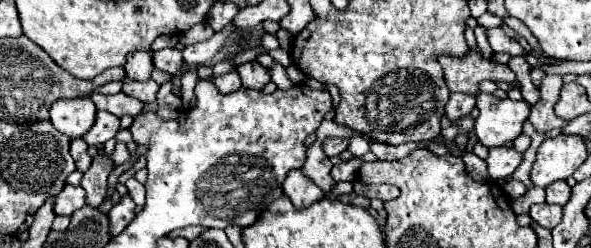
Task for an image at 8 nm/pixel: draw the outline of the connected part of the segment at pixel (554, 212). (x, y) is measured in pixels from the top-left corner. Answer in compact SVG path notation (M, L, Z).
M533 204L529 210L529 216L539 222L545 228L555 228L561 222L561 206L553 206L553 204Z

